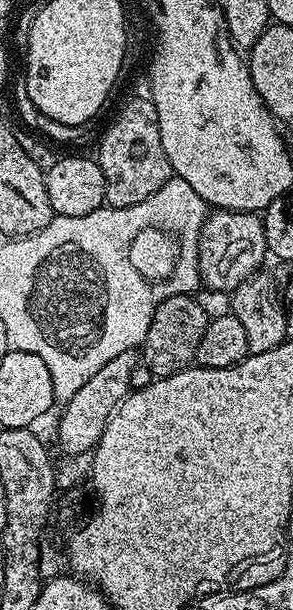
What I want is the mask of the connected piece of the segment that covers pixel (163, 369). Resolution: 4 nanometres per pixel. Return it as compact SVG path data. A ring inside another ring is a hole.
M190 293L176 294L161 300L161 304L157 304L151 314L149 332L141 347L142 365L147 366L155 378L167 378L188 369L197 356L197 344L201 344L201 336L205 336L208 321L206 308Z

